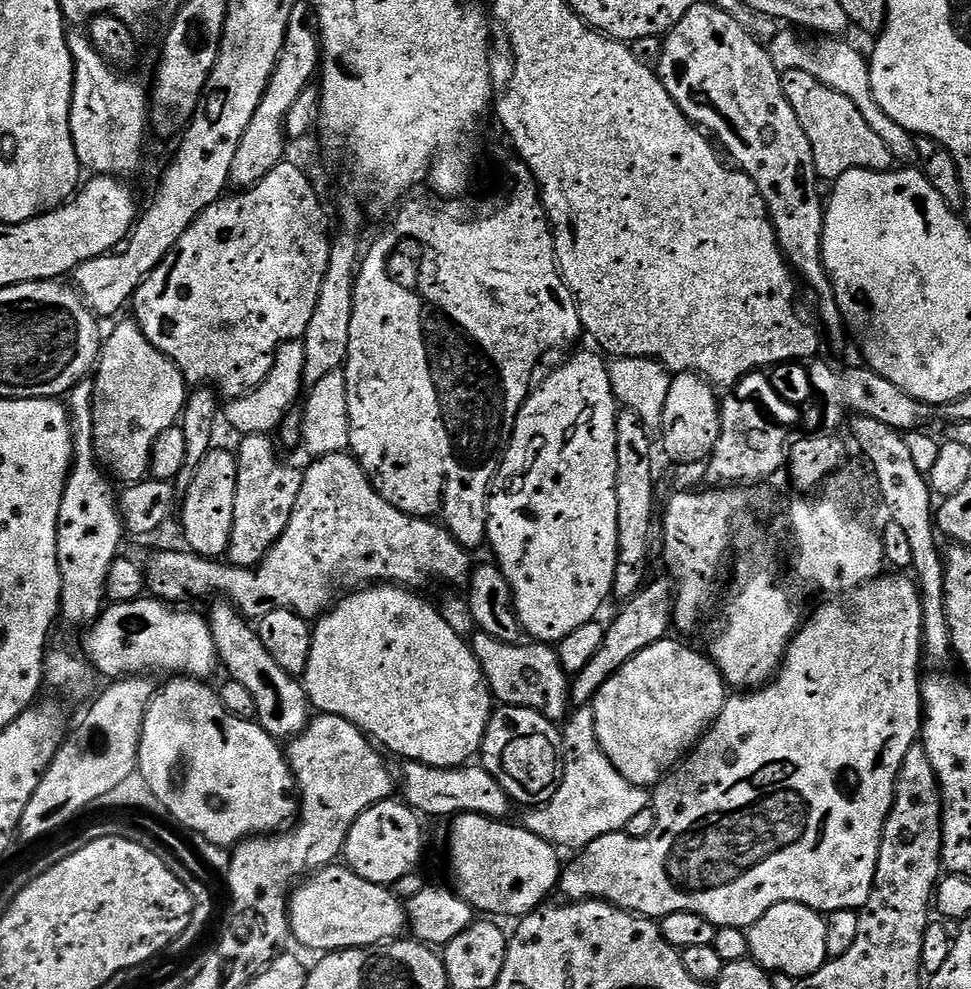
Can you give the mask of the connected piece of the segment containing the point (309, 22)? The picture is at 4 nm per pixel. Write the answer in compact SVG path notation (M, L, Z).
M298 2L290 14L282 54L278 54L278 62L274 66L266 94L262 96L262 102L258 104L250 126L246 126L246 134L242 134L242 142L238 142L234 162L230 165L230 184L233 189L252 188L262 182L262 178L266 178L266 174L270 174L274 166L285 163L287 115L298 96L313 83L321 63L320 34L314 23L313 13L307 3Z

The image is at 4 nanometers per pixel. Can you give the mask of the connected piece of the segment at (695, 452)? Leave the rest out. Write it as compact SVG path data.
M693 372L677 373L671 379L663 410L662 446L668 459L676 464L703 463L711 455L721 432L720 400L713 385Z

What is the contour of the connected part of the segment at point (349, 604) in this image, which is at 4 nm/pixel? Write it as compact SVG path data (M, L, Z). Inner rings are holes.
M381 582L375 586L365 586L337 599L334 607L315 621L310 646L310 662L302 677L304 692L308 696L309 705L317 713L346 718L365 736L375 741L381 749L389 753L392 751L396 756L405 756L403 758L405 761L427 764L429 768L463 768L477 759L483 736L486 734L487 723L490 722L494 709L494 697L488 685L484 683L484 671L478 658L472 653L471 643L465 637L454 634L450 626L446 626L446 618L442 618L439 607L435 603L432 605L430 601L423 600L420 596L423 595L403 586Z

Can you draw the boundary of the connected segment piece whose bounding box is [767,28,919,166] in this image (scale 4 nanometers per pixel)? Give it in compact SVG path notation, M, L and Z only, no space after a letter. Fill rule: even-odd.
M782 28L778 34L768 43L768 53L771 61L779 72L786 70L805 70L806 74L811 74L818 78L824 85L837 90L846 98L850 98L855 106L862 113L862 118L869 123L870 130L881 138L886 148L890 150L893 161L897 163L906 162L908 166L914 166L919 163L917 158L916 139L913 133L908 132L904 127L898 126L890 118L874 97L873 83L870 80L871 63L869 59L856 50L852 45L846 43L846 40L826 40L824 44L806 44L798 35L795 29Z

